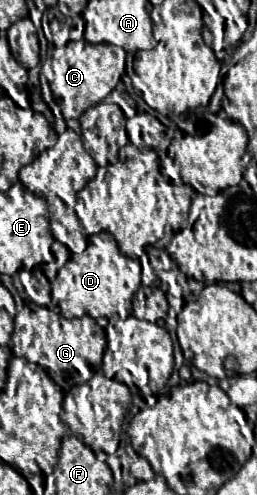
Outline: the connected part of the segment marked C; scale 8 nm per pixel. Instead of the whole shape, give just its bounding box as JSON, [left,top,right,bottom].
[41,33,126,122]

